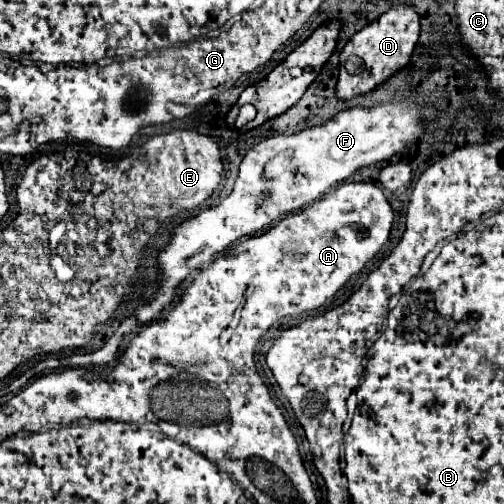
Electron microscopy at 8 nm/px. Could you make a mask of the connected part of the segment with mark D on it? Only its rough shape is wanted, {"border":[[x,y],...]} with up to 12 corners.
{"border":[[394,5],[340,53],[336,97],[348,101],[408,65],[420,35]]}

